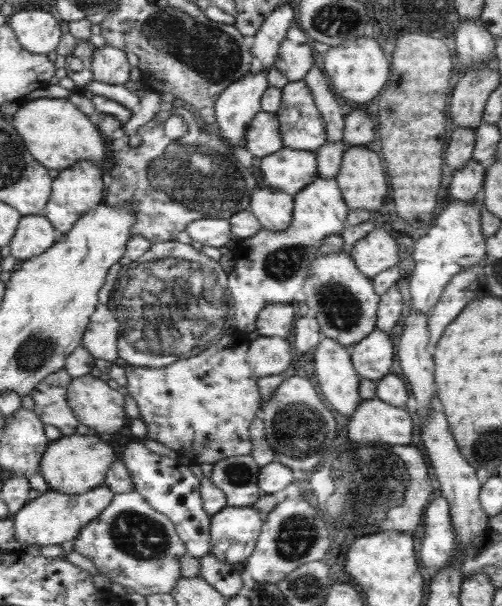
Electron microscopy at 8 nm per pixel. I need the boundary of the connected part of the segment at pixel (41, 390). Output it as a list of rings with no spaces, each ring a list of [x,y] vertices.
[[[62,368],[42,378],[29,393],[34,402],[34,409],[31,411],[42,425],[50,424],[57,427],[62,436],[74,434],[75,427],[79,424],[66,404],[65,391],[71,379],[72,377]]]

